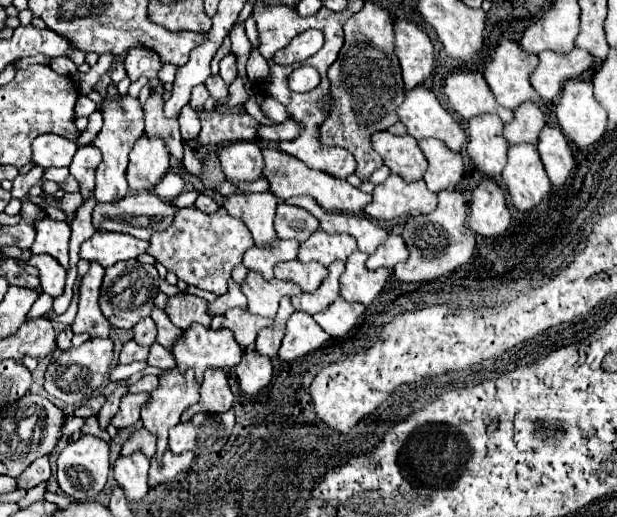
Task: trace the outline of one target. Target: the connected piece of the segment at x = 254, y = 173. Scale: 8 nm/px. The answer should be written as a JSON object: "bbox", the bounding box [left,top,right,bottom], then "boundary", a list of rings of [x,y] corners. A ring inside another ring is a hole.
{"bbox":[219,141,265,183],"boundary":[[[245,141],[245,143],[225,145],[219,151],[219,161],[221,161],[225,177],[231,181],[249,183],[263,177],[265,161],[263,161],[259,145],[255,143]]]}

